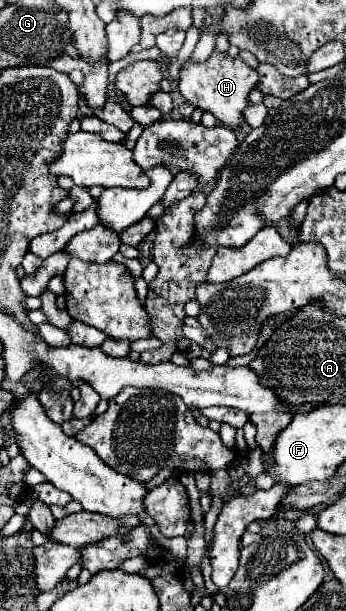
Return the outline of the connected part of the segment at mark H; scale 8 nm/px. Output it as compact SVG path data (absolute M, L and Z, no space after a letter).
M213 53L203 63L193 63L193 61L185 63L185 67L181 71L181 79L179 79L179 91L193 107L211 113L221 125L237 129L237 127L247 125L243 111L249 105L247 97L249 97L251 89L257 87L255 85L257 81L259 81L257 71L247 67L239 57L231 59L229 55Z

